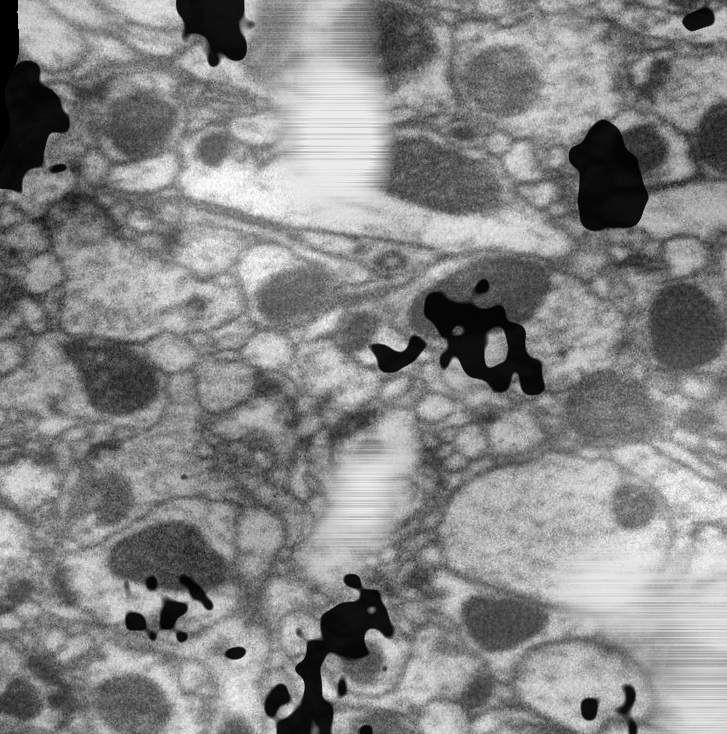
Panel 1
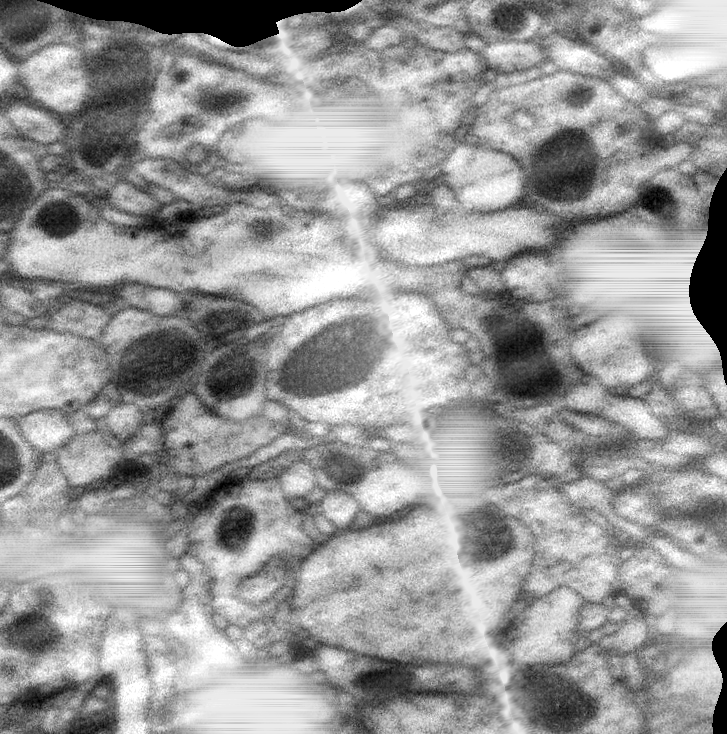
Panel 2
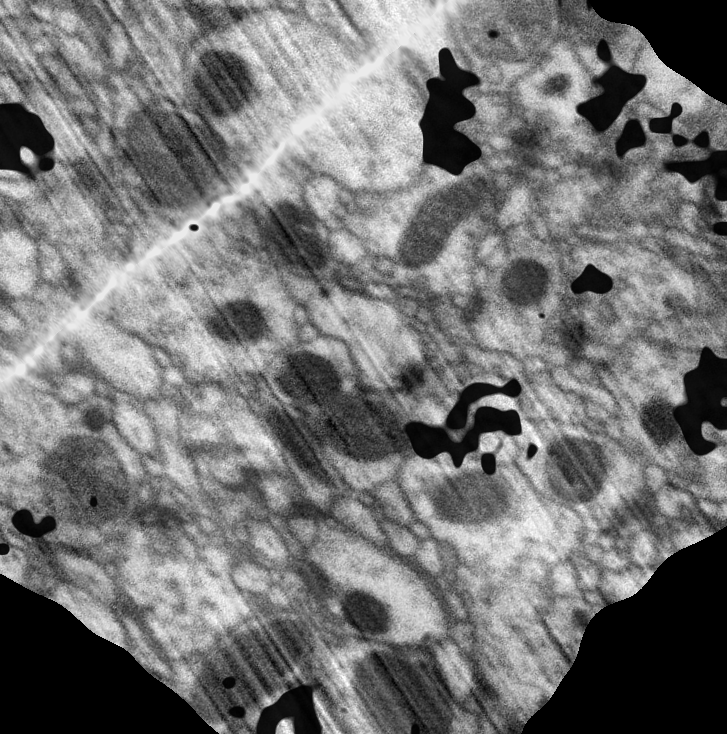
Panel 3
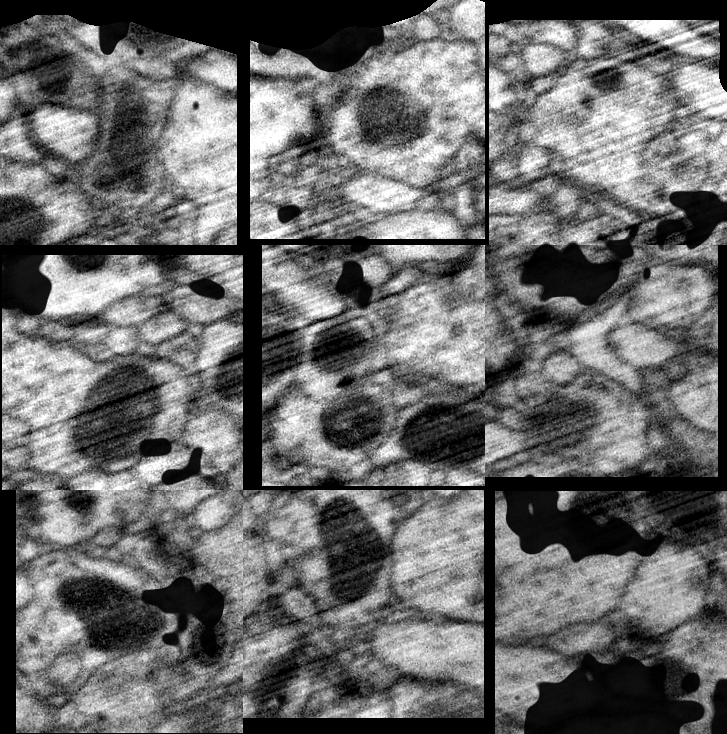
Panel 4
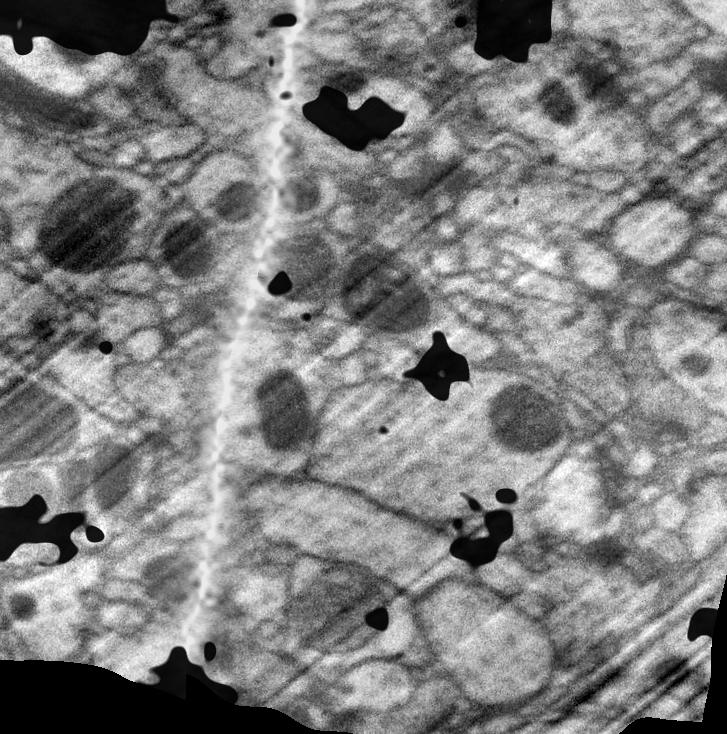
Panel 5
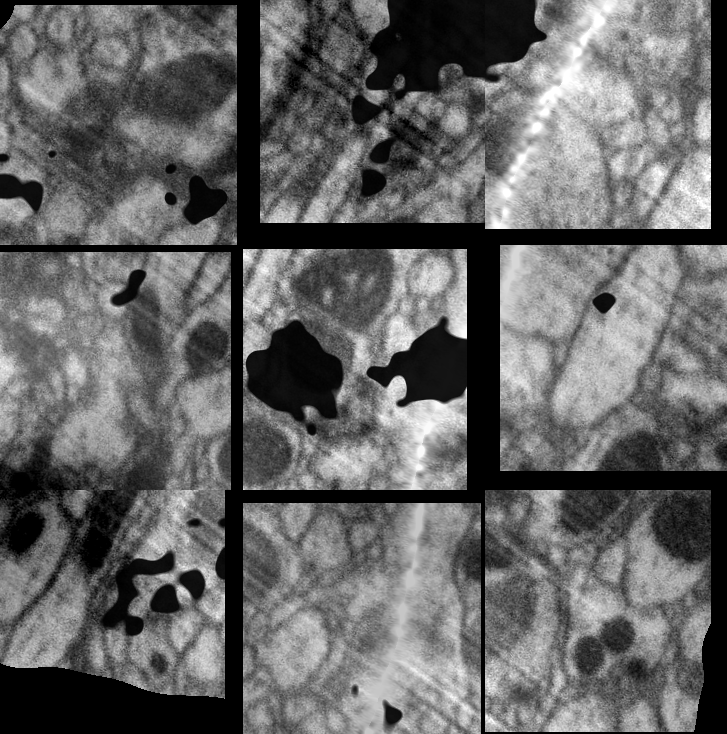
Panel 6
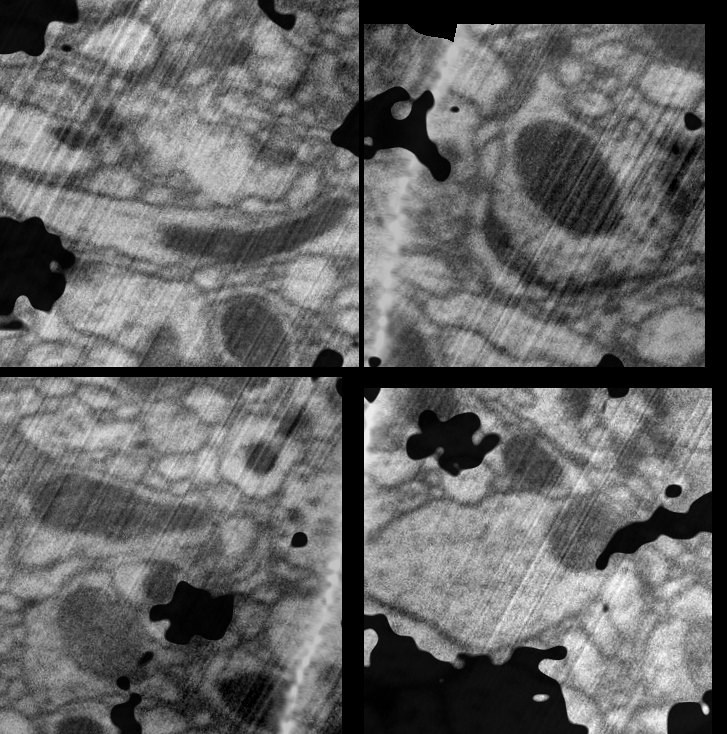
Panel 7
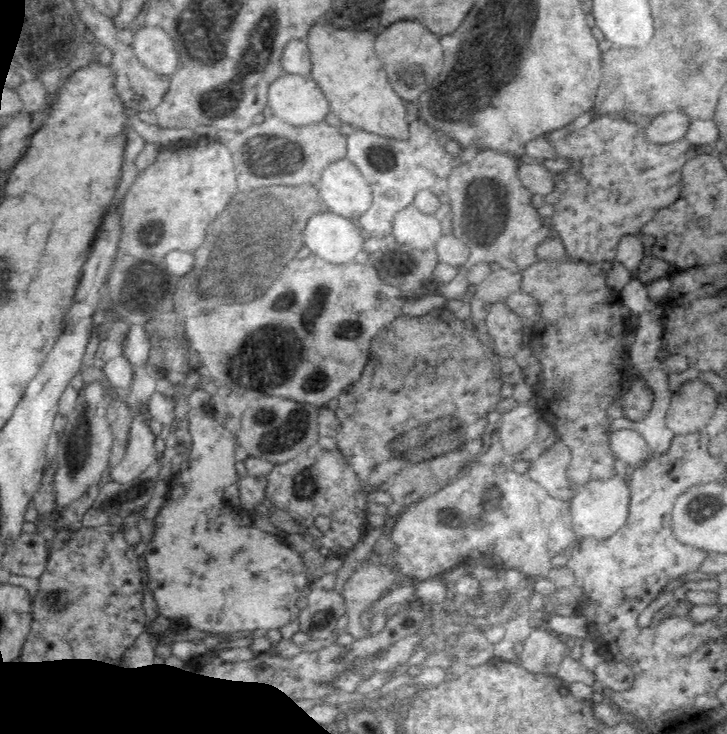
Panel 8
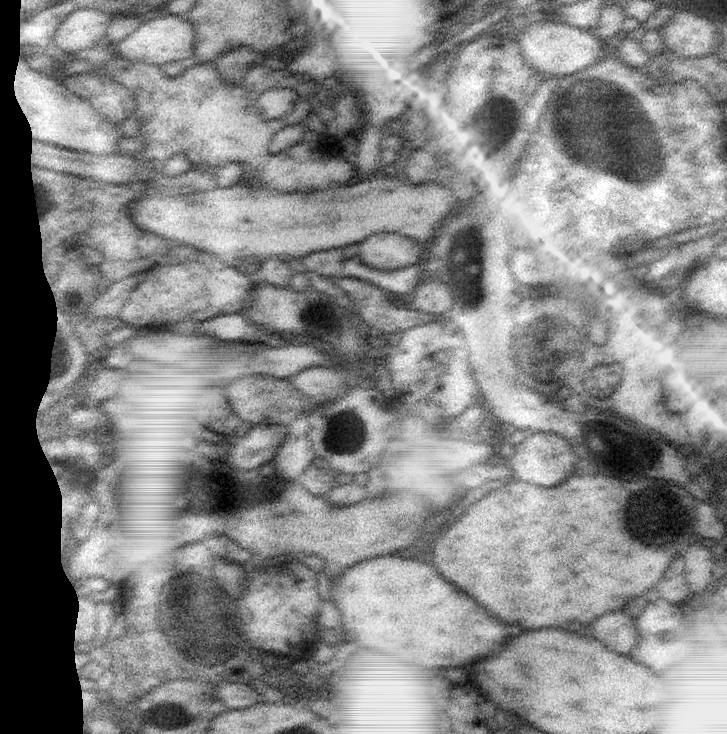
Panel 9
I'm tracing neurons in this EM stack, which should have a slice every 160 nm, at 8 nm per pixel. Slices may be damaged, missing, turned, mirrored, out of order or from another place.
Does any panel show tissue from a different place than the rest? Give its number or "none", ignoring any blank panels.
8

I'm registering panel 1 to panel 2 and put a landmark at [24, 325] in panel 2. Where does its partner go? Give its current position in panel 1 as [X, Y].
[169, 248]

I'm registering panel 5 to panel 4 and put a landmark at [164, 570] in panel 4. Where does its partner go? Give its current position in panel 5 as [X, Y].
[82, 391]

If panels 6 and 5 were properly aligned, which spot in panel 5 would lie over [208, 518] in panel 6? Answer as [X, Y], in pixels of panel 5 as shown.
[94, 212]

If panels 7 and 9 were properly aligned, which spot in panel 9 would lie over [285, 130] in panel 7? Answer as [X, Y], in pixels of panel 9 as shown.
[340, 115]

